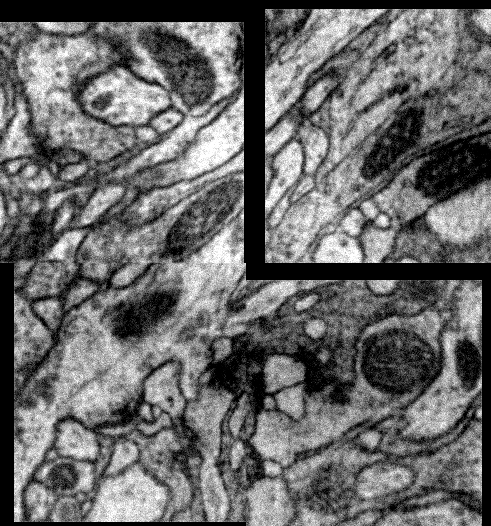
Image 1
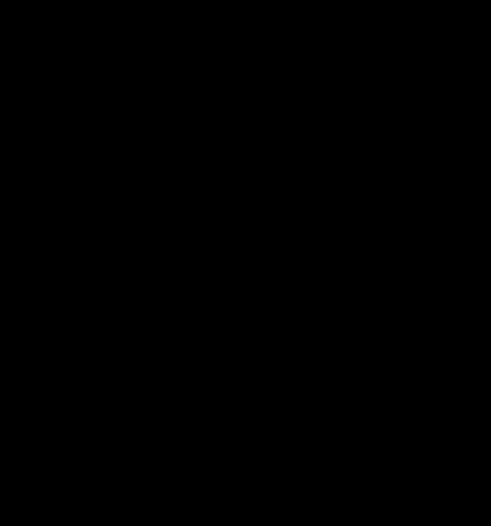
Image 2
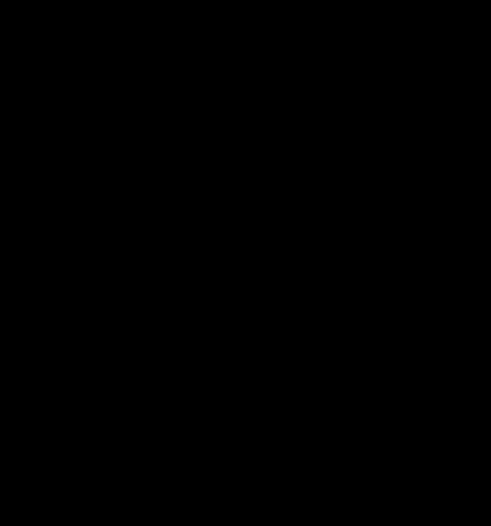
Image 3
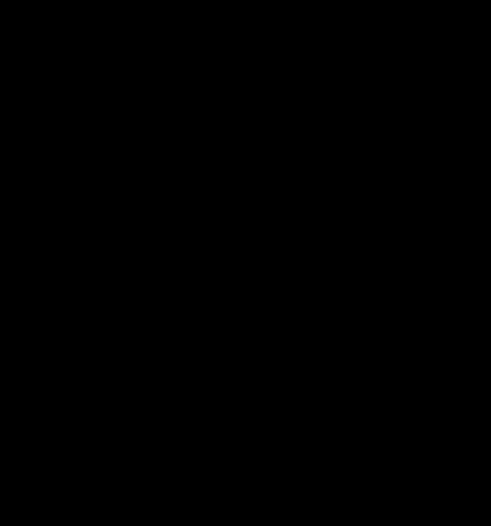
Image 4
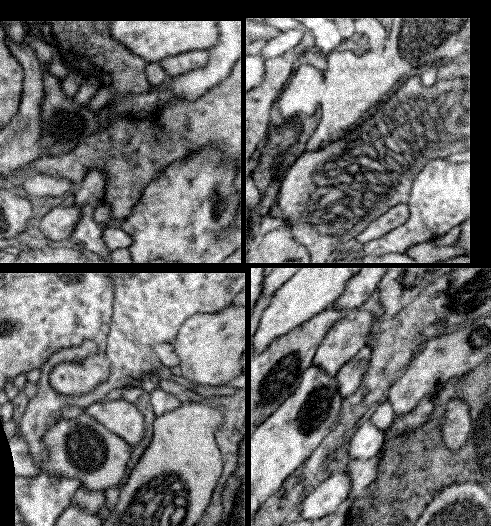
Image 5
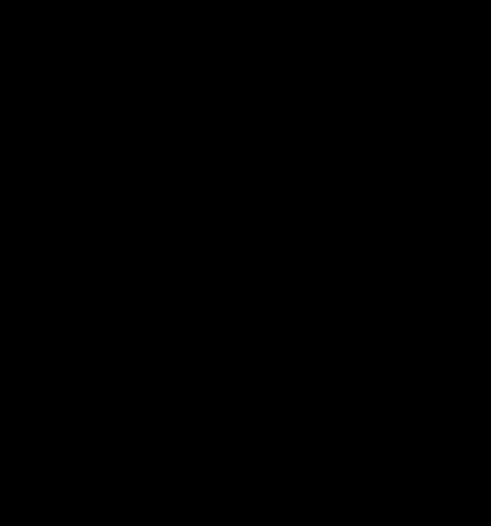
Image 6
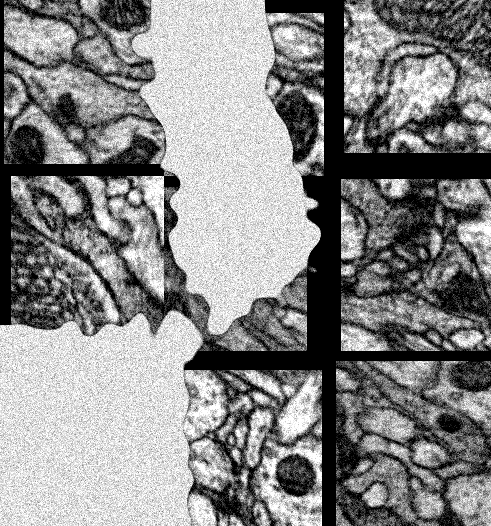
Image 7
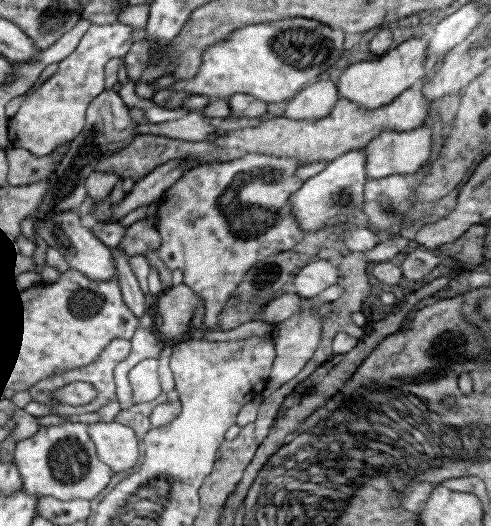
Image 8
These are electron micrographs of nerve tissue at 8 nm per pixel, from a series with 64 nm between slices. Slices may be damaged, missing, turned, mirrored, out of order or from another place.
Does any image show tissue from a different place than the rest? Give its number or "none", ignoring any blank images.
none

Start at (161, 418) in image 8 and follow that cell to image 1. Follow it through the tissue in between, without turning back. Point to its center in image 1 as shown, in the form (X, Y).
(126, 454)

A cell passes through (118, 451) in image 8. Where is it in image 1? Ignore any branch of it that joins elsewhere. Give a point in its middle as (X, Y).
(73, 440)

